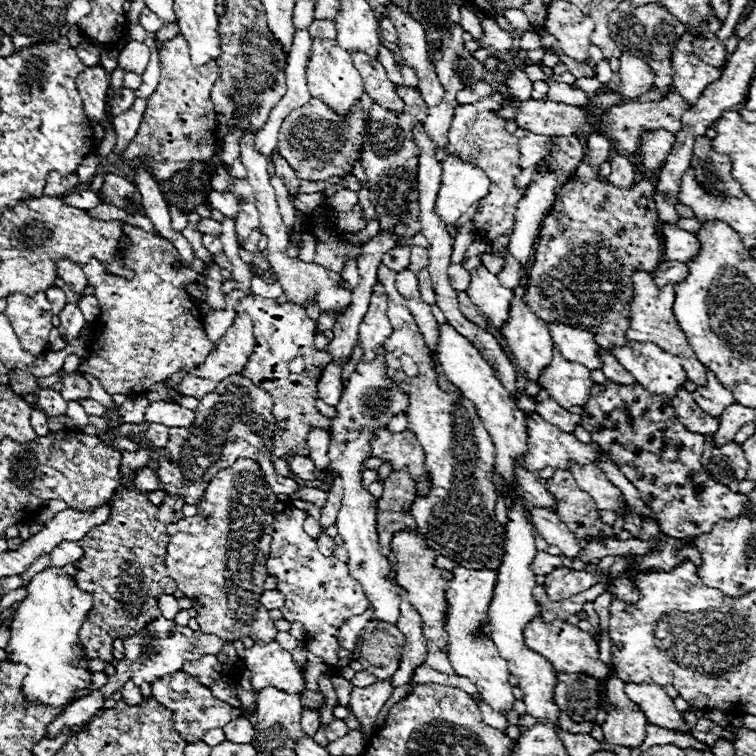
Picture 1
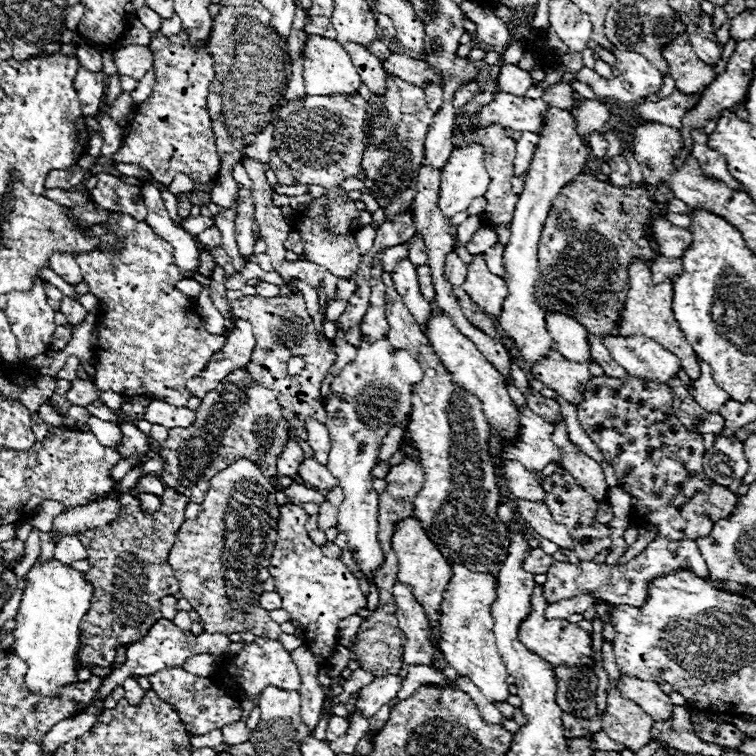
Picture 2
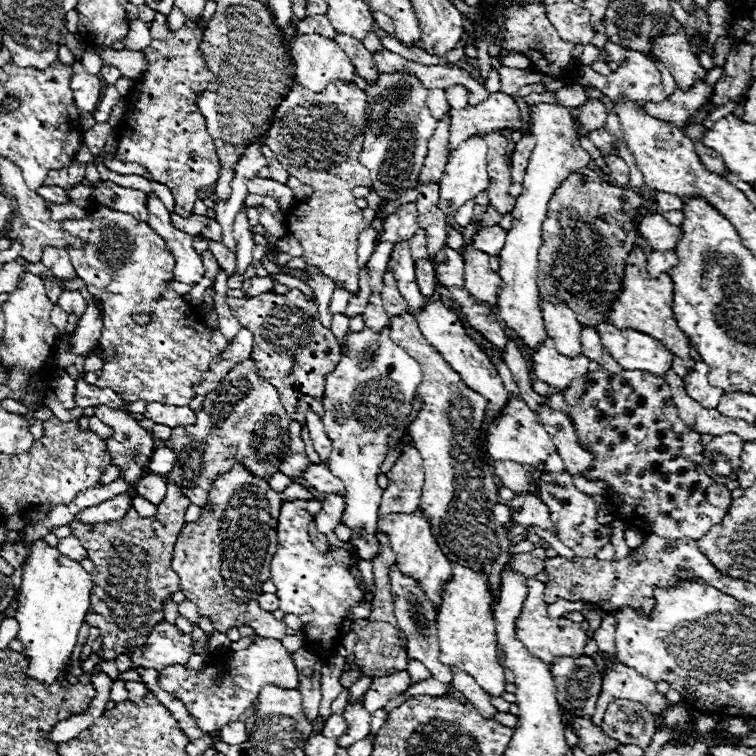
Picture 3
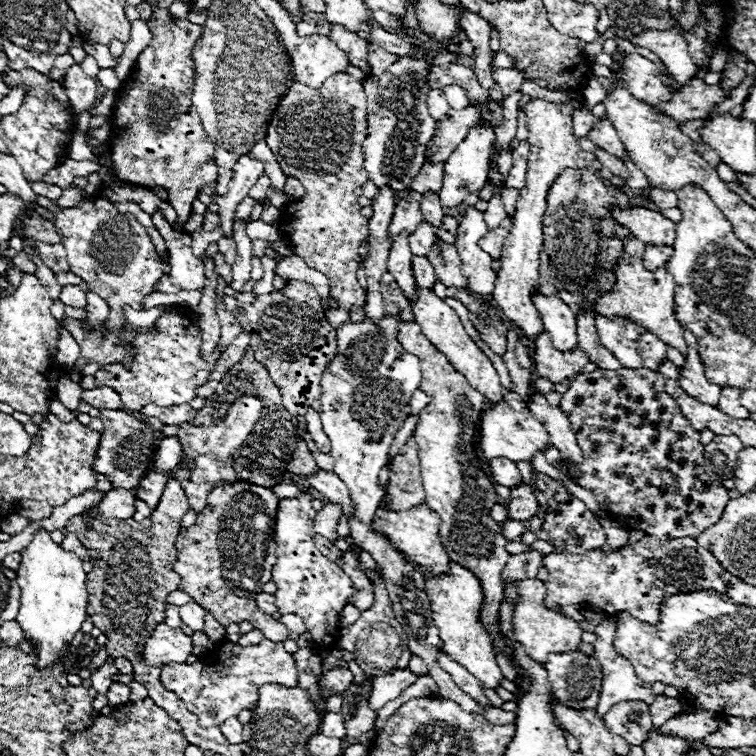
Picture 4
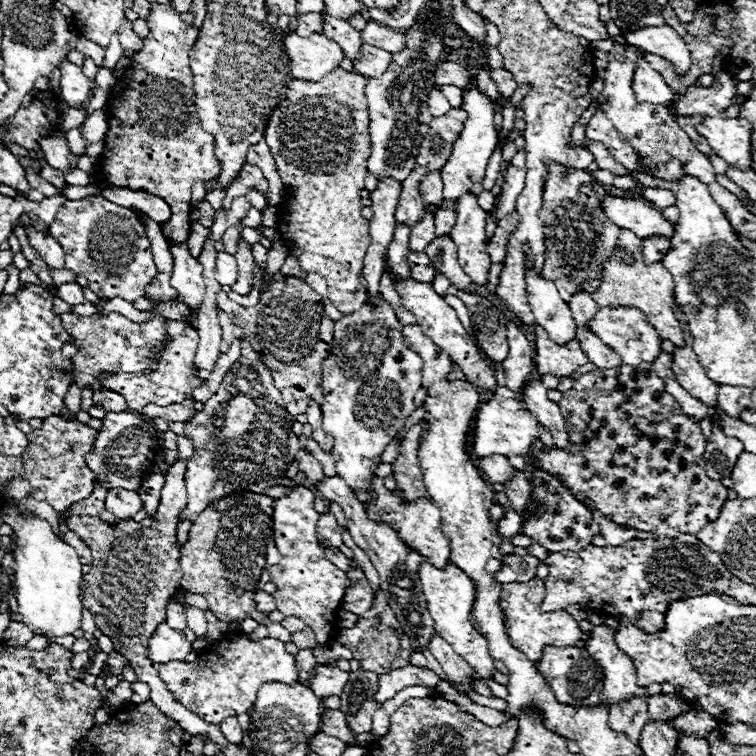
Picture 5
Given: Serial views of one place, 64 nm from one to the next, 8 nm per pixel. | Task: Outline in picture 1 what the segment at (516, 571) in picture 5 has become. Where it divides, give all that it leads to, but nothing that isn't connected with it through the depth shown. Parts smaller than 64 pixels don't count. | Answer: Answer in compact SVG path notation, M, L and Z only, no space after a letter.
M542 550L536 552L536 558L532 560L532 572L536 576L546 576L550 574L554 568L560 568L562 566L562 560L558 556L552 556L552 554L546 554Z

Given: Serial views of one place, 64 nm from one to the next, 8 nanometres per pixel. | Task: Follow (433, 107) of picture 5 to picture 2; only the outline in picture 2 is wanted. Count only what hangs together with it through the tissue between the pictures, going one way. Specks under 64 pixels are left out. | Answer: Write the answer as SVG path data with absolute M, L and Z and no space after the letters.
M428 84L428 86L424 86L424 90L426 90L426 104L428 104L428 108L432 112L440 110L442 104L444 104L444 90L440 86L436 86L436 84Z

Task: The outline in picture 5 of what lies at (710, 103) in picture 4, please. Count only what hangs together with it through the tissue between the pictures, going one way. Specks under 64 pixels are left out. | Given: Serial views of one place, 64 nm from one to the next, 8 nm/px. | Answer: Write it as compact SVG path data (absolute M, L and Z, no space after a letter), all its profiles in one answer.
M718 72L714 76L714 84L708 88L698 88L698 86L690 86L686 90L686 94L678 96L678 102L672 108L672 114L676 116L714 116L724 112L724 108L732 106L732 104L744 104L748 100L748 96L738 94L736 82L726 74L726 72Z

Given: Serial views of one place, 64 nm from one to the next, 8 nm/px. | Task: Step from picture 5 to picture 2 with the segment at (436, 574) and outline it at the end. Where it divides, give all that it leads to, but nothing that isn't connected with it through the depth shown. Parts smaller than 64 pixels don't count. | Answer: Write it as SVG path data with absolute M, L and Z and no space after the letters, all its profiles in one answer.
M454 564L454 576L444 592L444 602L440 610L440 632L442 638L438 648L448 666L452 666L460 676L468 676L480 692L490 702L504 702L508 698L508 684L506 684L506 666L498 654L496 638L492 632L494 618L490 614L490 606L496 598L496 578L490 574L470 572L468 568Z

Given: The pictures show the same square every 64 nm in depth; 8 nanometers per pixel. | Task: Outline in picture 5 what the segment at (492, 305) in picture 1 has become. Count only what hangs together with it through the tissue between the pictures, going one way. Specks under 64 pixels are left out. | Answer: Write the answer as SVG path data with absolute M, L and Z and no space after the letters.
M462 194L456 202L454 202L454 212L456 212L456 224L450 230L450 238L456 242L458 248L458 258L460 264L464 268L464 272L472 278L474 284L478 286L486 286L486 274L490 268L490 256L486 252L486 212L478 206L476 196L470 194Z

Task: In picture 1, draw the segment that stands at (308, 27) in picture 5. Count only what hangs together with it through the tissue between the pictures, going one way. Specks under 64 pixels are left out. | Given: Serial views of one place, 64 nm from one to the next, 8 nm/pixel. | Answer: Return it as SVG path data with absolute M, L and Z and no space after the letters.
M316 20L316 22L312 22L312 26L308 30L312 36L318 36L318 38L330 38L330 40L336 38L334 22L328 22L328 20Z

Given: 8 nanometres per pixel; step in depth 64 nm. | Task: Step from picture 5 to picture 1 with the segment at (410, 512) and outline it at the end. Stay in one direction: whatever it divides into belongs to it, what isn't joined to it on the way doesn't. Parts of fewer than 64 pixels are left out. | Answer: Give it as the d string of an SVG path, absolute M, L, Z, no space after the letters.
M402 530L400 534L396 534L392 538L392 552L394 552L396 564L398 564L396 582L398 582L398 586L402 586L408 592L408 600L412 602L412 606L416 606L416 610L420 612L420 616L424 620L424 638L428 642L426 664L430 668L446 674L446 670L442 670L442 668L446 668L444 662L448 662L448 656L446 656L448 636L446 636L446 630L444 630L444 616L446 616L444 586L452 578L452 572L440 570L440 568L434 566L436 552L426 544L424 538L420 538L418 530Z

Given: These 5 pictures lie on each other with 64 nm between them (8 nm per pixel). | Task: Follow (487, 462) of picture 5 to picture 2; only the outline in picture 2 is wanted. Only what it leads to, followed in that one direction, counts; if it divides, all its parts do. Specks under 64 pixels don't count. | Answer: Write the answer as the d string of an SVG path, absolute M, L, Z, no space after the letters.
M500 462L498 474L504 478L506 488L516 498L526 498L526 500L534 500L534 502L544 500L544 490L542 490L538 478L524 466L520 466L520 462Z

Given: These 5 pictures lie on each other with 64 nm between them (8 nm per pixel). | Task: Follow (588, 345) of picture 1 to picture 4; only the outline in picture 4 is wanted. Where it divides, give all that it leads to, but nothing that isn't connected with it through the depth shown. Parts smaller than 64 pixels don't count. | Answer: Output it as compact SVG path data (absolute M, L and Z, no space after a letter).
M540 288L532 294L532 302L538 310L544 330L550 334L552 344L562 352L572 350L578 344L578 340L576 340L576 316L570 310L570 306L560 302L556 294L542 294Z

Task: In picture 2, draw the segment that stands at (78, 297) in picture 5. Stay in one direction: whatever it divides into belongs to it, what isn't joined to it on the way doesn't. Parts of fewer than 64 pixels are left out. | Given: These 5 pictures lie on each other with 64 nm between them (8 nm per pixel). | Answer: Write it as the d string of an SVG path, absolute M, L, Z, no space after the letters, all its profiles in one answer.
M70 296L62 298L60 312L66 316L68 324L72 324L72 326L78 326L86 318L86 308L78 302L78 298L70 298Z

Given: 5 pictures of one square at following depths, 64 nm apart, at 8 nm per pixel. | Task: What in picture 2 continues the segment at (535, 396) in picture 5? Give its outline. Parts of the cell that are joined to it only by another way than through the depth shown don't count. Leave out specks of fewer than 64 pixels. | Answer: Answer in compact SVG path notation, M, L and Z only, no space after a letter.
M560 420L554 424L554 434L552 440L556 442L556 446L560 446L562 452L562 468L568 470L580 484L586 486L586 490L600 502L608 502L608 484L604 480L604 472L600 468L600 464L596 460L592 460L590 456L586 456L584 452L580 452L570 436L568 436L568 428L566 422Z

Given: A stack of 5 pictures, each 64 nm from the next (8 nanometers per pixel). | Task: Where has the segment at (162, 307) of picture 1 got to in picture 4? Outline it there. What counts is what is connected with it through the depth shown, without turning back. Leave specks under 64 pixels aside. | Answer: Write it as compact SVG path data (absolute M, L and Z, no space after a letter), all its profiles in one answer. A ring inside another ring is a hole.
M90 196L72 208L64 208L58 212L54 226L62 234L62 246L66 248L70 270L110 304L112 310L106 320L108 328L124 322L122 304L140 310L142 300L152 292L158 278L170 272L170 264L158 260L148 232L134 214L116 210L116 206L104 198ZM184 309L179 313L167 311L163 313L156 324L156 334L140 334L134 342L136 346L136 358L132 370L126 370L122 364L104 366L94 374L96 386L110 386L116 390L124 402L126 410L140 412L142 406L154 402L158 406L172 406L172 404L186 404L192 398L196 398L194 388L204 384L208 380L208 370L212 370L212 362L220 356L220 346L214 354L208 356L208 362L200 360L200 330L192 322L192 312Z

